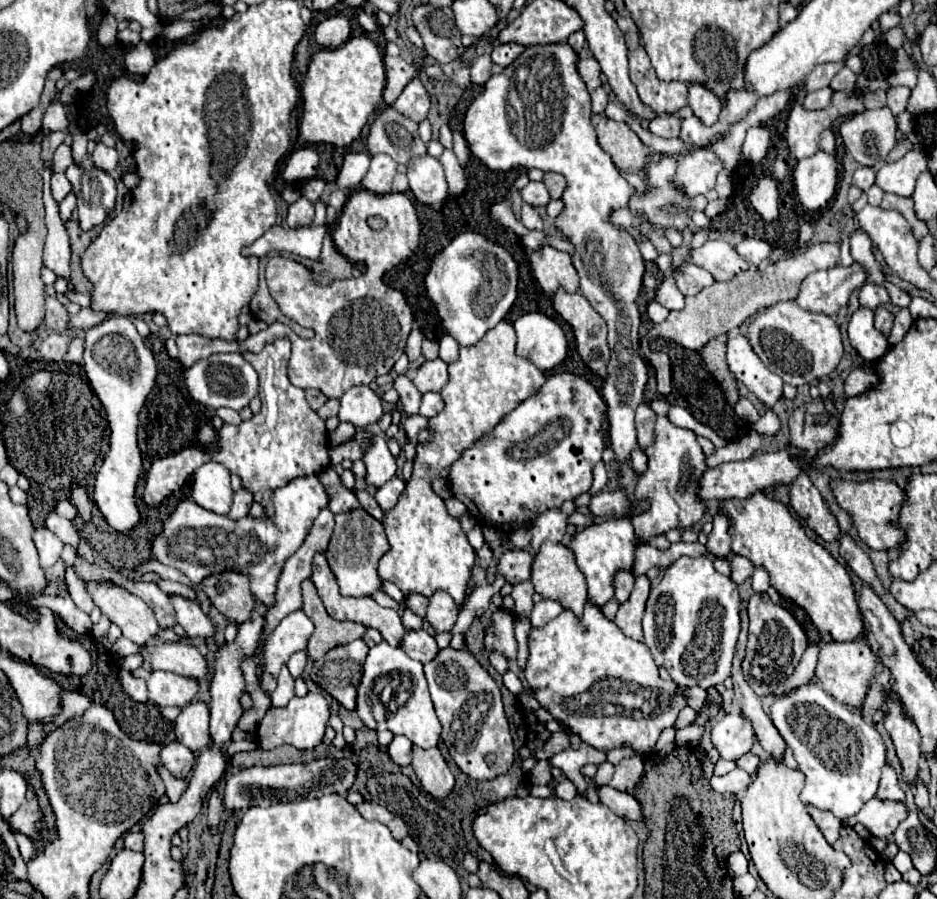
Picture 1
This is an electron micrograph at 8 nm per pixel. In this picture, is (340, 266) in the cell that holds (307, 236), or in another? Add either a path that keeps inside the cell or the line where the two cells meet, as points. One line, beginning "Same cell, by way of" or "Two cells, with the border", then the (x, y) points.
Two cells, with the border (289, 255), (296, 256), (298, 258), (310, 259), (312, 261), (322, 261), (321, 251), (323, 240), (327, 232), (330, 231)

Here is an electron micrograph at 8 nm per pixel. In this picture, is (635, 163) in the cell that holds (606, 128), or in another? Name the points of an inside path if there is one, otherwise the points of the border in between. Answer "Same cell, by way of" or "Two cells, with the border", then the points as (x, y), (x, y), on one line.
Same cell, by way of (623, 145)

